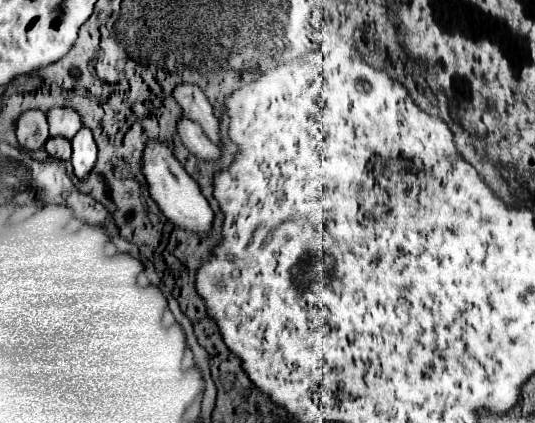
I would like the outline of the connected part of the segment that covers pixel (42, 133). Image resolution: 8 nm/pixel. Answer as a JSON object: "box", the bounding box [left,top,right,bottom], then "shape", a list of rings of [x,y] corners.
{"box":[17,111,49,151],"shape":[[[25,111],[17,121],[17,141],[23,149],[37,151],[49,139],[49,125],[43,111]]]}

